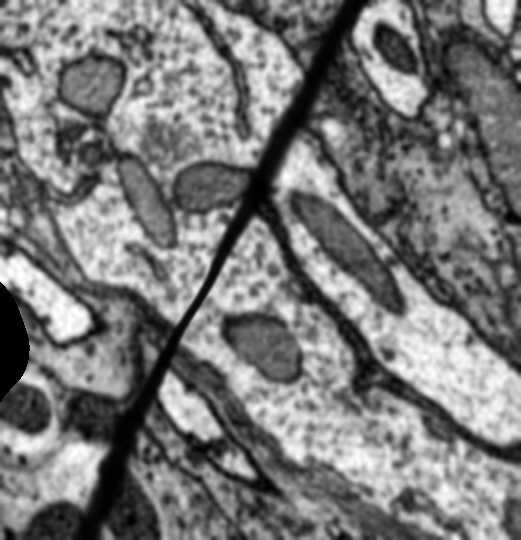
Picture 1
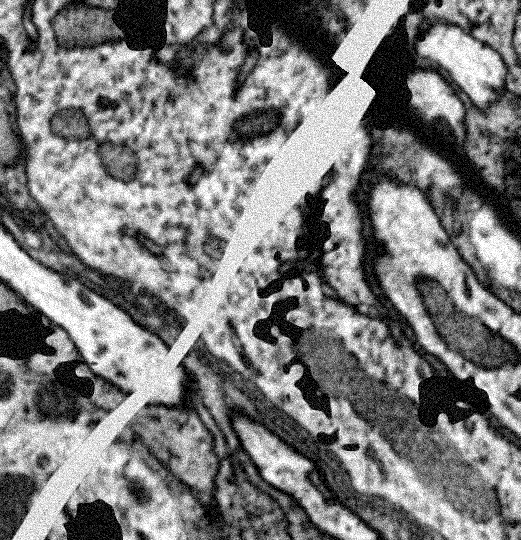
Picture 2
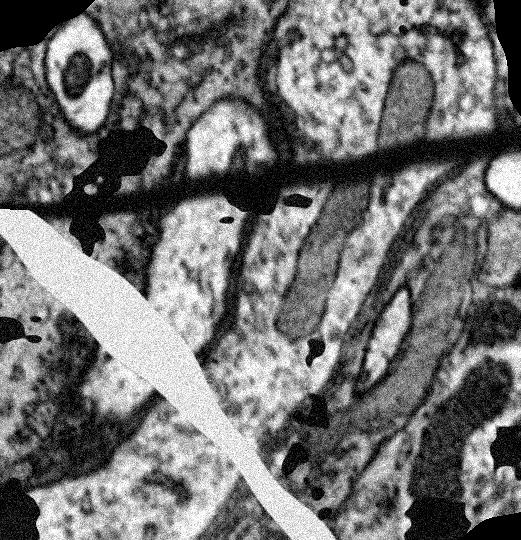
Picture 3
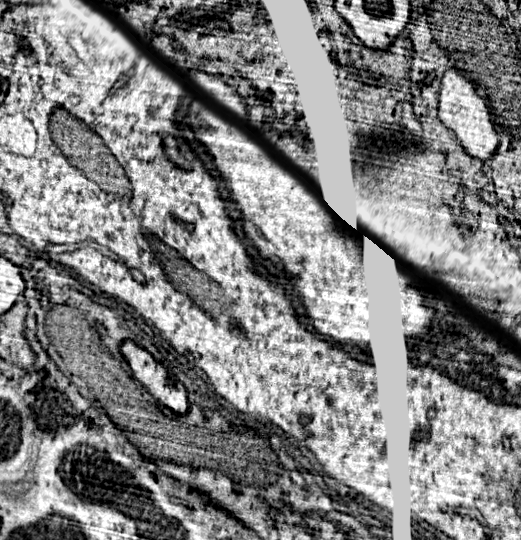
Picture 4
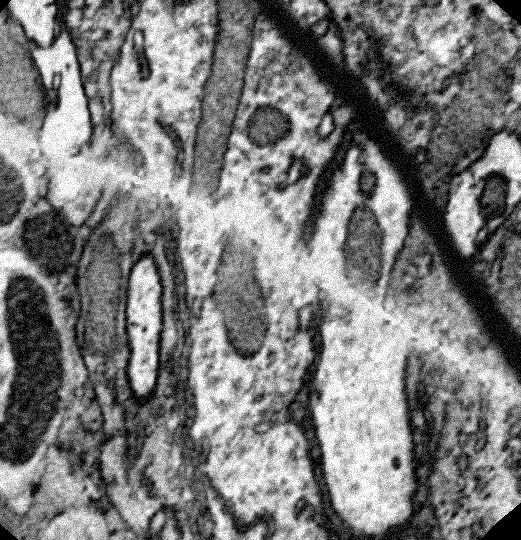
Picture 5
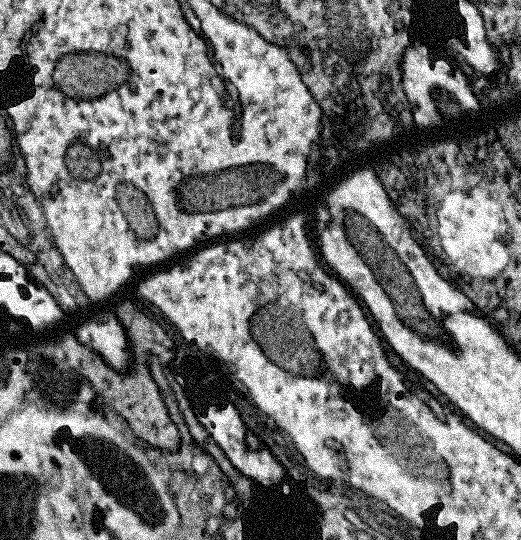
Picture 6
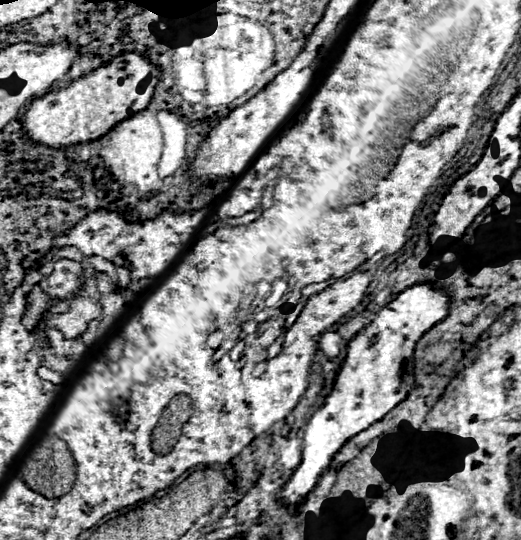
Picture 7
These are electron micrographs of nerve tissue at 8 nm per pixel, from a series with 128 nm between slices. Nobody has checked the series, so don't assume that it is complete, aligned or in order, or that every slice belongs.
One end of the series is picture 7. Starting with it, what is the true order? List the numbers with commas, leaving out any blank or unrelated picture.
7, 2, 6, 1, 5, 3, 4

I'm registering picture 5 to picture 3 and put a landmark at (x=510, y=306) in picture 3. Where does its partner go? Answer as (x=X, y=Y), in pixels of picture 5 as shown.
(x=37, y=221)

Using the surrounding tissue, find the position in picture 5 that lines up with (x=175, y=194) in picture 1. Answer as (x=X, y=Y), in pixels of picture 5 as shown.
(x=249, y=117)

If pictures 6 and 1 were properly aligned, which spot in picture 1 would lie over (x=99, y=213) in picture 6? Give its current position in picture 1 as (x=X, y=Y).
(x=110, y=201)

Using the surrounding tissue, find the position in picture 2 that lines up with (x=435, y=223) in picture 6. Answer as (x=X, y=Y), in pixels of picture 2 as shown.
(x=471, y=234)

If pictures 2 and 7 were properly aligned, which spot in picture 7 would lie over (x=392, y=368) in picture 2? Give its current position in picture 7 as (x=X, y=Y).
(x=333, y=148)

